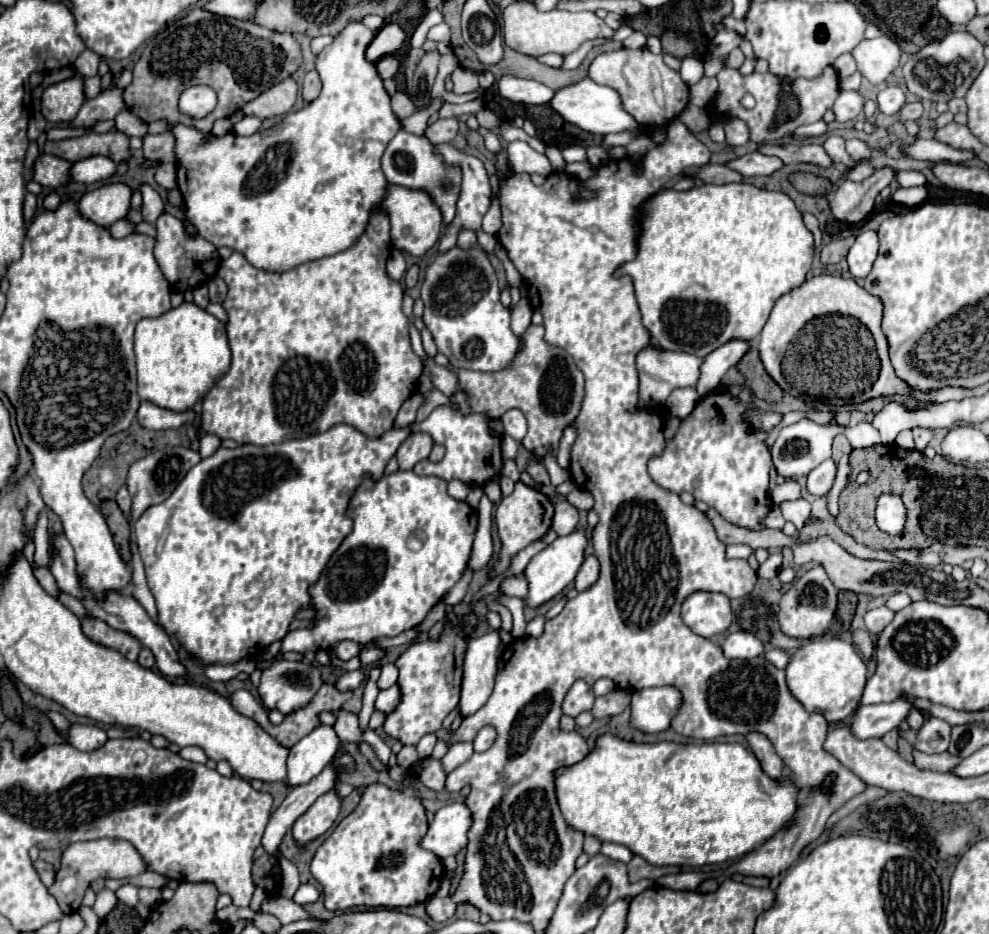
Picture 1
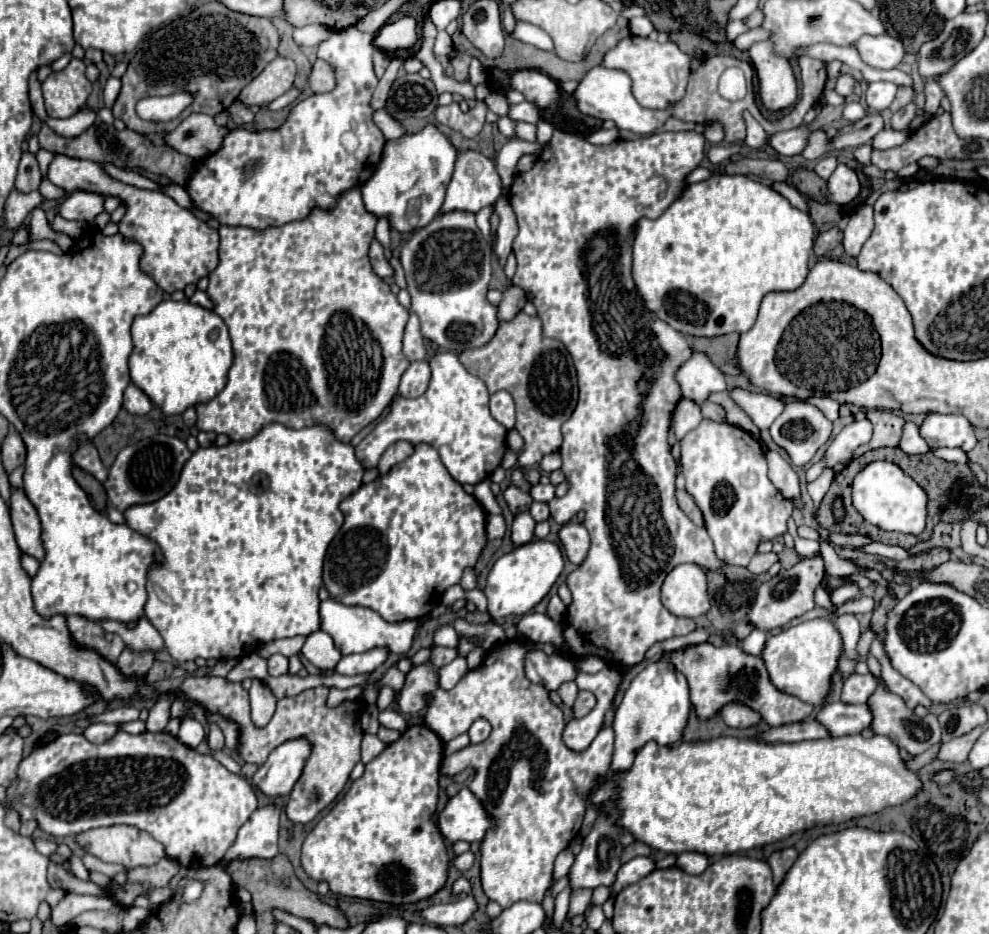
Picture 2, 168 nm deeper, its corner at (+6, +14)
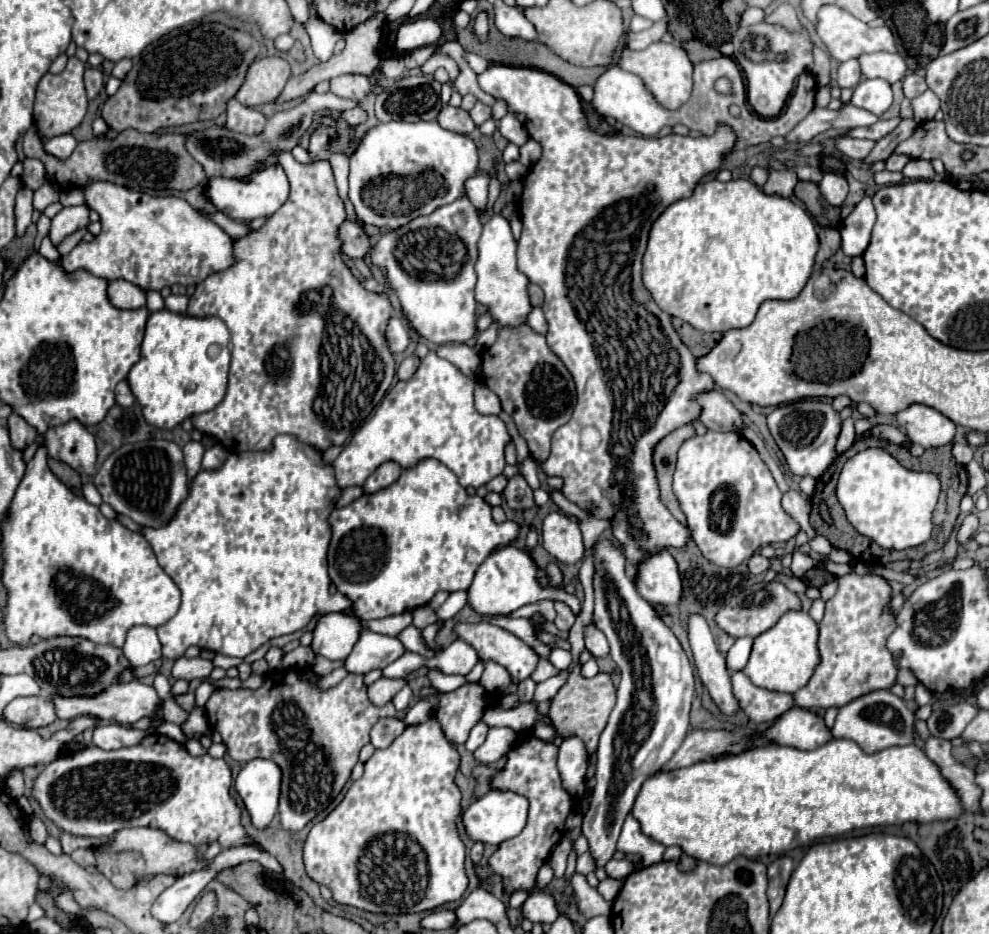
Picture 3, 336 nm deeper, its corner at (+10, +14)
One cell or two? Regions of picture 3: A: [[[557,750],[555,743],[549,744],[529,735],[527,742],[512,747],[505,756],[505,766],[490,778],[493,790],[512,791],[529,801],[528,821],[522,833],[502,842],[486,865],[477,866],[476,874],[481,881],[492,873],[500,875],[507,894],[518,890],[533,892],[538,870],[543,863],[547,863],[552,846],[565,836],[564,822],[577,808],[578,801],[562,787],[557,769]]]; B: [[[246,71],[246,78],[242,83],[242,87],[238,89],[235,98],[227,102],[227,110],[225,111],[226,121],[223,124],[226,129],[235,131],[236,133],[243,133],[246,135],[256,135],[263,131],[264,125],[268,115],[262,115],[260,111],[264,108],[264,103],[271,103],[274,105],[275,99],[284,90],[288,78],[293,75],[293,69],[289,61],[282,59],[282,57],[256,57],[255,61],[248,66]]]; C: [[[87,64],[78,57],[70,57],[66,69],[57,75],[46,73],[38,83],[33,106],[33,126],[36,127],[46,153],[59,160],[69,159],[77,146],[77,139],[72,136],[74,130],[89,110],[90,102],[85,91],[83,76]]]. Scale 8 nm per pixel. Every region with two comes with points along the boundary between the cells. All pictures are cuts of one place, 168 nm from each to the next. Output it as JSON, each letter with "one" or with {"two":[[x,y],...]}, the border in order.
{"A":"one","B":{"two":[[235,97],[246,106],[259,108]]},"C":{"two":[[70,134],[64,133],[54,136],[43,144]]}}

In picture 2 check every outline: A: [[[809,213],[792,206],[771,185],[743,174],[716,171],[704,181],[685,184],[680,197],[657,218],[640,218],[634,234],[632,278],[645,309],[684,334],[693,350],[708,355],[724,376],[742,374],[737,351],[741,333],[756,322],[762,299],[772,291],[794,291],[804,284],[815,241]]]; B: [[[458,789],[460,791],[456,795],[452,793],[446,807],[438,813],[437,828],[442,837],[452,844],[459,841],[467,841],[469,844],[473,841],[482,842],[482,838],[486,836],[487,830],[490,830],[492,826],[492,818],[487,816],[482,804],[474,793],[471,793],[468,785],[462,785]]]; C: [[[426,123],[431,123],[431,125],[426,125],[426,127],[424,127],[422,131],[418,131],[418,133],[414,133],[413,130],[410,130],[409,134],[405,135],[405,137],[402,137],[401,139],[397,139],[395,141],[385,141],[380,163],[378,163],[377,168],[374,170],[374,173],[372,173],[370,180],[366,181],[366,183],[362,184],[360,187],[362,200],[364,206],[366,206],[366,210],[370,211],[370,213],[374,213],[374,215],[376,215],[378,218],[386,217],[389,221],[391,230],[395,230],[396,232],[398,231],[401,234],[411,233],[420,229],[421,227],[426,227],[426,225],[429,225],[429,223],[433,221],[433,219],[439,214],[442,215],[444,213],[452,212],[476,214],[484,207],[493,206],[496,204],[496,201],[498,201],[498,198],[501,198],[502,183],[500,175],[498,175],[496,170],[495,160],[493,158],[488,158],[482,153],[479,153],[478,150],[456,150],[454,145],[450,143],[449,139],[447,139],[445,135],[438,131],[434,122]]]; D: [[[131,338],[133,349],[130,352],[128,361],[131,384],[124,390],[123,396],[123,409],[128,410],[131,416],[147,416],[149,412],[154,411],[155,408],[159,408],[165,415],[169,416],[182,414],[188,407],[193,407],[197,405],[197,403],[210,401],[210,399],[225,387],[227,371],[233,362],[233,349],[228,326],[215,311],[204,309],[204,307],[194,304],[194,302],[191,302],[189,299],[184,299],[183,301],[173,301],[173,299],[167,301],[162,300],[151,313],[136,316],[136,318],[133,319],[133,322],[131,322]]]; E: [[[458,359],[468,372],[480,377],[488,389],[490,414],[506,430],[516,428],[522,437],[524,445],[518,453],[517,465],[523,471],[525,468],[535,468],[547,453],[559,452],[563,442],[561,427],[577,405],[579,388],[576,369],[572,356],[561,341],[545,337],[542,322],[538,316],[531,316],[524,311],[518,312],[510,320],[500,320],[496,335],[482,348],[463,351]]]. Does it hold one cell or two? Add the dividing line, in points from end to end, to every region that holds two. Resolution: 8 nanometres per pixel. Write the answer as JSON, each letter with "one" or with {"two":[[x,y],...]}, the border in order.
{"A":{"two":[[739,334],[734,331],[716,336],[696,337],[690,341]]},"B":"one","C":{"two":[[457,150],[453,171],[445,190],[444,200],[438,211],[439,213]]},"D":{"two":[[131,384],[135,384],[151,400],[155,407]]},"E":{"two":[[489,394],[503,389],[510,395],[515,404],[515,427]]}}

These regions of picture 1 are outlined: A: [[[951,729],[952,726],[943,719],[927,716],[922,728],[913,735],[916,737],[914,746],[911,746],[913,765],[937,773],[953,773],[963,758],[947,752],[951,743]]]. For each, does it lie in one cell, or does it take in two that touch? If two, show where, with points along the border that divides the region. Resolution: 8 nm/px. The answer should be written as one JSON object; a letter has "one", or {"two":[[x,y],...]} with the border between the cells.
{"A":{"two":[[912,750],[919,750],[927,754],[946,752]]}}

